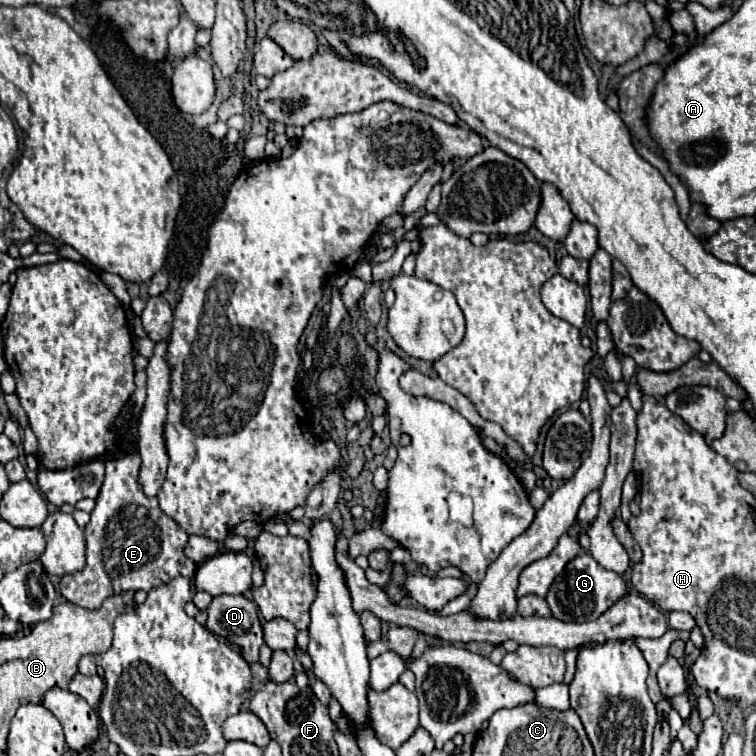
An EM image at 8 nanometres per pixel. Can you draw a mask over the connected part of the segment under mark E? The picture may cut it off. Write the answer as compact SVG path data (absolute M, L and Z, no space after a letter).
M128 446L122 452L106 458L104 486L100 490L100 496L96 498L96 508L92 510L92 520L84 528L86 566L84 566L84 570L80 570L76 574L66 574L60 578L60 594L76 606L96 610L102 604L102 600L116 596L116 594L138 592L138 590L148 592L156 586L168 584L172 578L178 578L178 576L194 578L196 564L184 556L184 544L188 540L188 534L158 508L156 498L146 498L142 494L142 490L136 482L138 470L140 470L140 454L134 446Z

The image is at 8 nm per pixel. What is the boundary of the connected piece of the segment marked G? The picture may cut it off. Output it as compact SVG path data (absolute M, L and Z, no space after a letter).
M580 552L572 562L566 564L564 572L554 580L546 602L552 610L552 616L562 622L588 622L600 618L600 614L614 606L624 594L626 582L620 574L602 568L590 554Z

